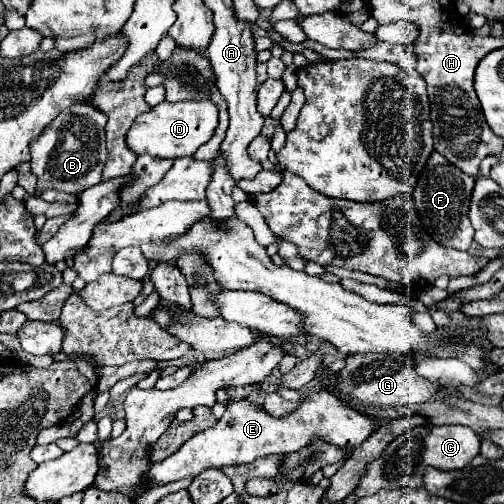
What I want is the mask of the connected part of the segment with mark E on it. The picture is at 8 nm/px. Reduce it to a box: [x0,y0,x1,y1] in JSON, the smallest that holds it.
[147,389,375,487]

